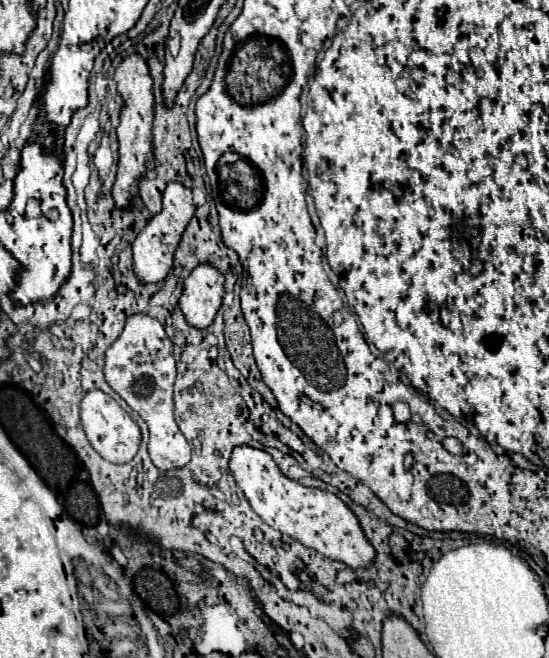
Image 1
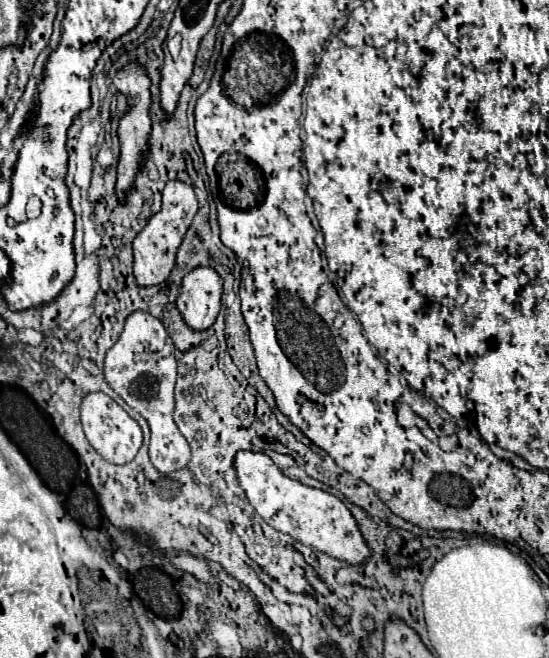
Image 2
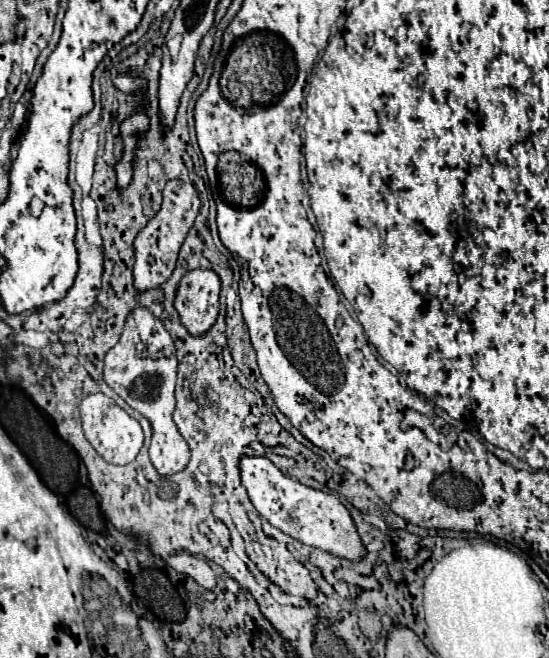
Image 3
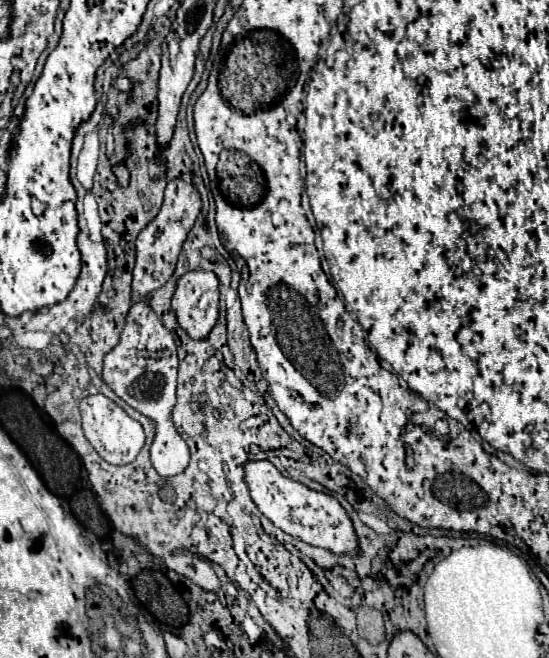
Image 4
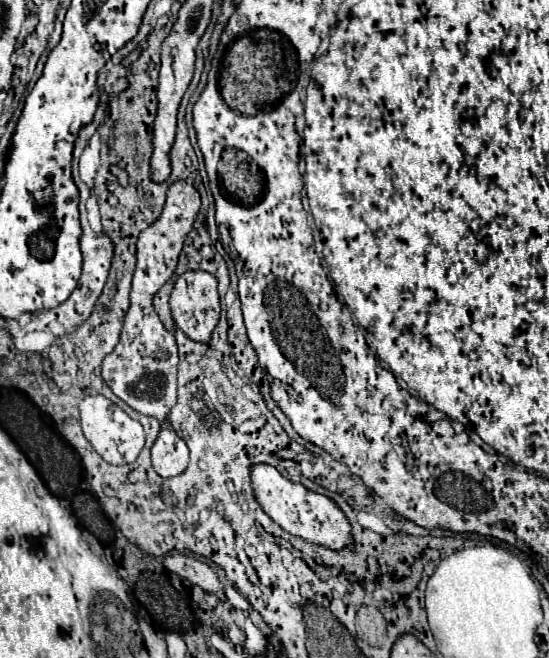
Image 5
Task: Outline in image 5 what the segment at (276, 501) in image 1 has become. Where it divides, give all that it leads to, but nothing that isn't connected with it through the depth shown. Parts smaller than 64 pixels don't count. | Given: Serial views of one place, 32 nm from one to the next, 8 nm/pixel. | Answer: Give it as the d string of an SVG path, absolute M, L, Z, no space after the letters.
M258 464L252 468L252 486L256 492L256 498L264 512L280 524L286 532L300 536L312 544L326 546L332 550L340 550L348 544L352 544L350 538L350 524L344 516L344 512L326 496L306 490L302 484L286 480L274 466Z

